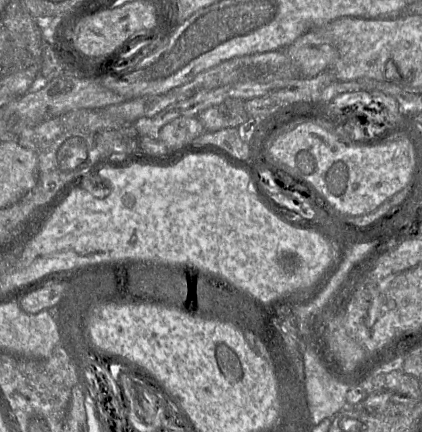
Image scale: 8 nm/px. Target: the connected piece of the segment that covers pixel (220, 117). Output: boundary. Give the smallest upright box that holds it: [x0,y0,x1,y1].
[198,99,248,132]

